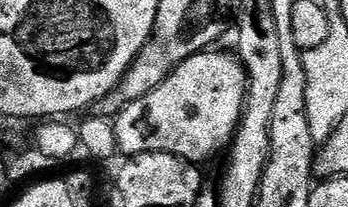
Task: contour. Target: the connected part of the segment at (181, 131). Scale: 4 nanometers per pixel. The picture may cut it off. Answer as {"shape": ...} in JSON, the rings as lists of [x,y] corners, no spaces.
{"shape":[[[211,48],[201,54],[189,56],[153,92],[133,100],[114,115],[118,153],[123,156],[137,154],[172,154],[184,162],[200,164],[214,156],[218,150],[226,151],[232,143],[243,112],[247,92],[247,72],[234,53],[222,54],[219,48]]]}

